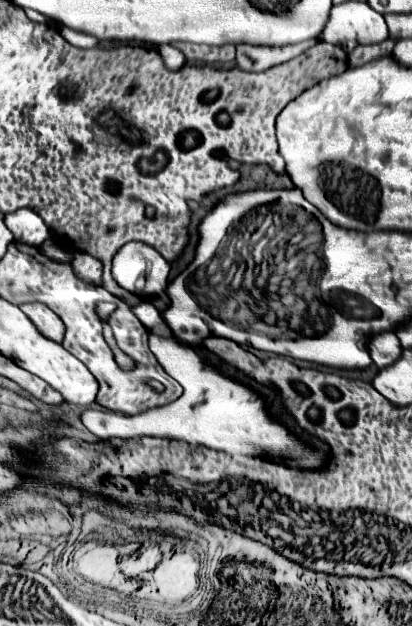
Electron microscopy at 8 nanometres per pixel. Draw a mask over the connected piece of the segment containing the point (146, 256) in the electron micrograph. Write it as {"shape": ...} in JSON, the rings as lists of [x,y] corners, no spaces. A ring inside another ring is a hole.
{"shape":[[[122,246],[112,260],[112,278],[124,290],[150,300],[168,286],[170,264],[150,246]]]}

